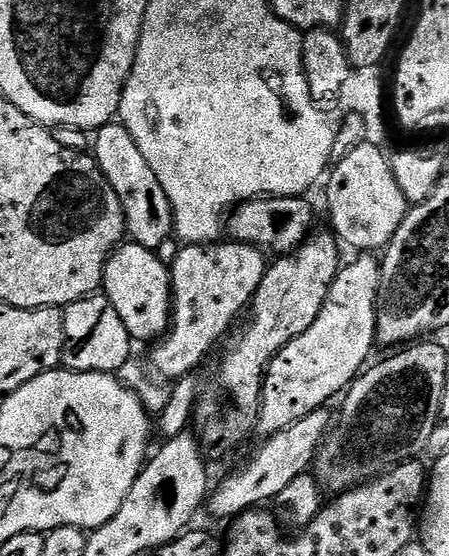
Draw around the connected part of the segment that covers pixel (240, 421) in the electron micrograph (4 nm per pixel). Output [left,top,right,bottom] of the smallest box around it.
[192,230,340,452]

